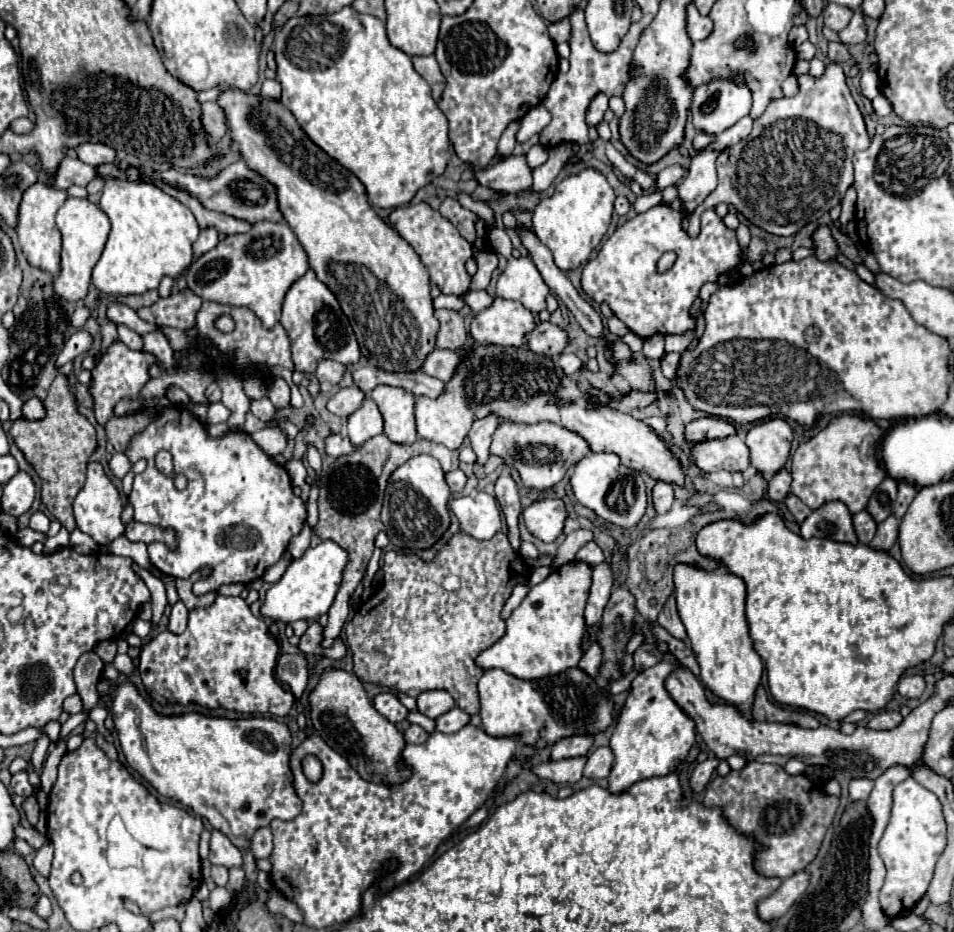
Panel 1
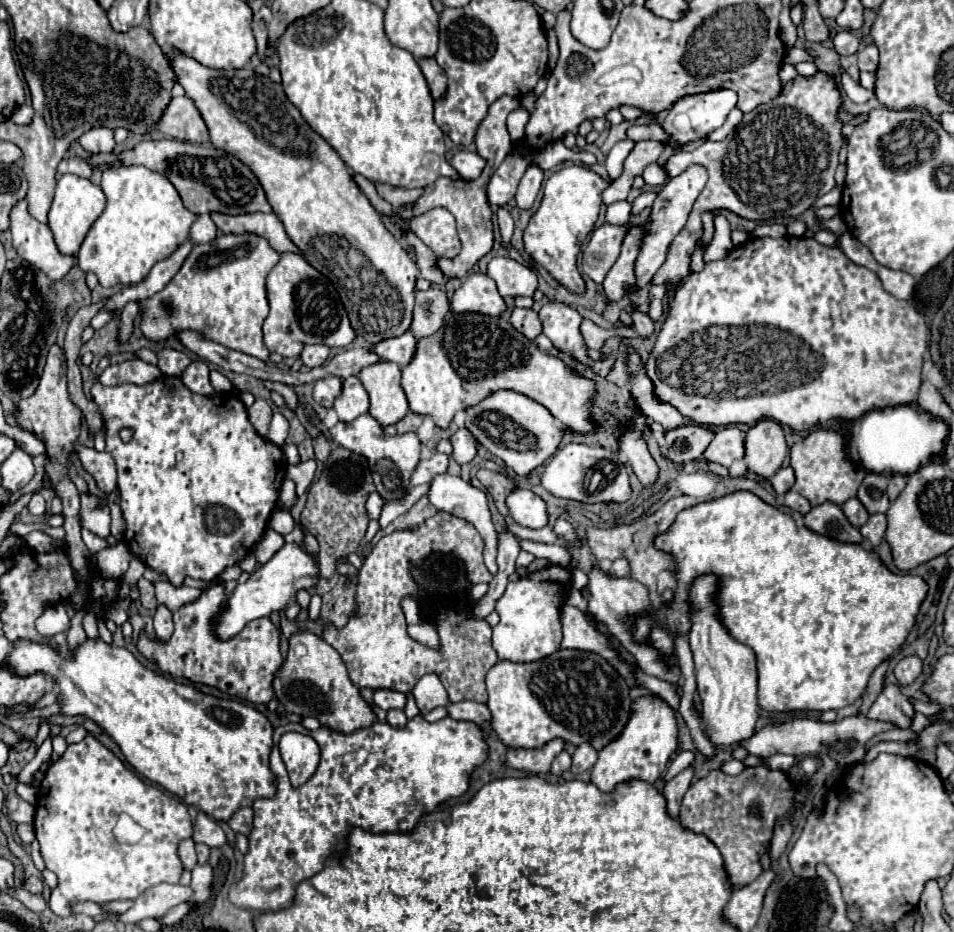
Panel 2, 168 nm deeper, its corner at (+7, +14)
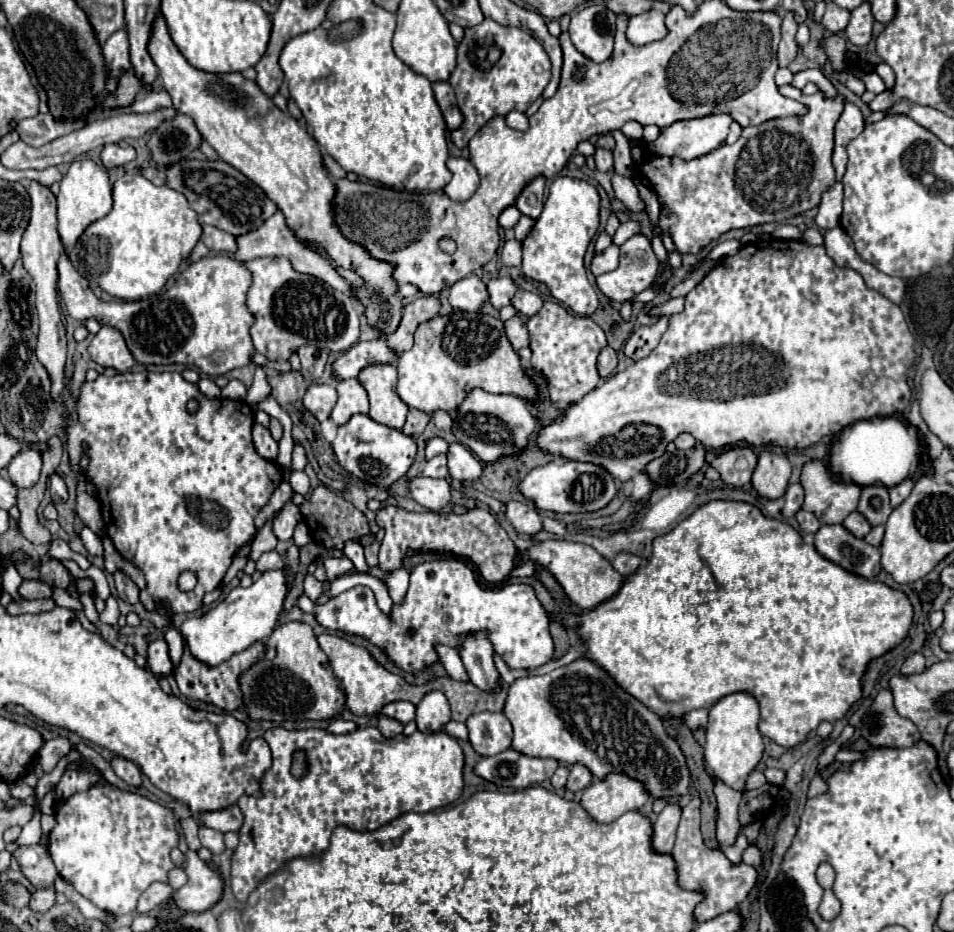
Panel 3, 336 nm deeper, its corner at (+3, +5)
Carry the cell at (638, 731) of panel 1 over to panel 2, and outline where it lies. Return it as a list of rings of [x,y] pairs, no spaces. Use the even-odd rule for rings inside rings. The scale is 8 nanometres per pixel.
[[[647,694],[639,696],[631,704],[631,716],[627,720],[627,728],[623,728],[623,732],[619,732],[619,736],[599,752],[597,764],[591,770],[591,782],[601,792],[611,792],[619,782],[633,778],[655,782],[663,774],[669,756],[677,750],[677,744],[679,744],[679,726],[675,710],[661,696],[647,696]]]

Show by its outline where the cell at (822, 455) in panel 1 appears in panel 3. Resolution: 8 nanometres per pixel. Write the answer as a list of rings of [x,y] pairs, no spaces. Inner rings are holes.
[[[811,461],[803,467],[801,485],[805,489],[803,509],[815,513],[821,523],[843,523],[857,509],[861,487],[835,479],[823,461]]]

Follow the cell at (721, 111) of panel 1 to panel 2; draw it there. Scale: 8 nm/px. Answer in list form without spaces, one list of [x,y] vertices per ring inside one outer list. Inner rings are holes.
[[[717,88],[717,90],[701,92],[695,96],[683,96],[683,100],[677,100],[673,104],[673,108],[663,124],[663,128],[671,134],[671,146],[679,148],[679,146],[693,142],[693,140],[699,140],[707,132],[719,128],[725,122],[727,114],[735,108],[735,104],[737,104],[737,92],[729,90],[729,88]]]

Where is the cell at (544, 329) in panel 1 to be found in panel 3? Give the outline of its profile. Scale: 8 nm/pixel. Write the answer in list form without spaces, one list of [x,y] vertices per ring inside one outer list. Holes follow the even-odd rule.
[[[515,315],[509,321],[505,321],[505,333],[507,333],[507,339],[511,341],[513,349],[521,349],[521,347],[529,345],[529,333],[527,333],[523,317]]]

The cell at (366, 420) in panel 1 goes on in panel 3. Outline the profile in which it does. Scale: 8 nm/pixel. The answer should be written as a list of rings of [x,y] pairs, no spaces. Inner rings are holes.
[[[347,379],[337,383],[337,403],[331,411],[331,421],[337,425],[343,425],[349,421],[351,415],[355,413],[367,413],[369,411],[369,401],[367,401],[367,391],[357,379]]]

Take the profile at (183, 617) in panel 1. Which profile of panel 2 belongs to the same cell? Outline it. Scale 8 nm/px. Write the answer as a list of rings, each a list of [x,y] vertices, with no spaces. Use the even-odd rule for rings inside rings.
[[[161,604],[153,616],[153,622],[155,622],[155,634],[159,640],[169,640],[171,634],[173,634],[173,614],[171,610]]]

